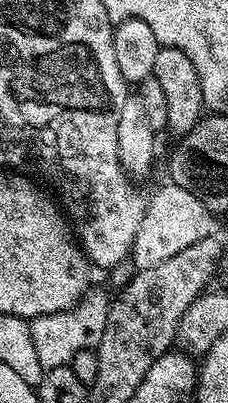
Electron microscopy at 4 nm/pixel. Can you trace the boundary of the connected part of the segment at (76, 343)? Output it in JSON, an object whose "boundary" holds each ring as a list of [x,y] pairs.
{"boundary":[[[90,287],[71,308],[32,318],[29,321],[29,334],[35,343],[35,355],[39,355],[42,370],[69,365],[75,355],[84,349],[96,350],[98,343],[103,339],[103,327],[107,327],[110,304],[110,294]]]}

